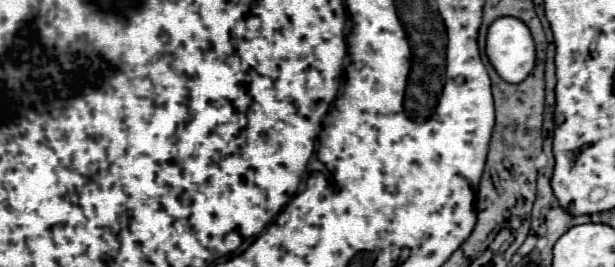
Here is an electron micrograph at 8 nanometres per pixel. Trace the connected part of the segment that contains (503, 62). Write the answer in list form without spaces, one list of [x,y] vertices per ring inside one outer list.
[[[499,17],[489,25],[485,53],[507,83],[521,83],[535,67],[535,43],[529,27],[515,17]]]

